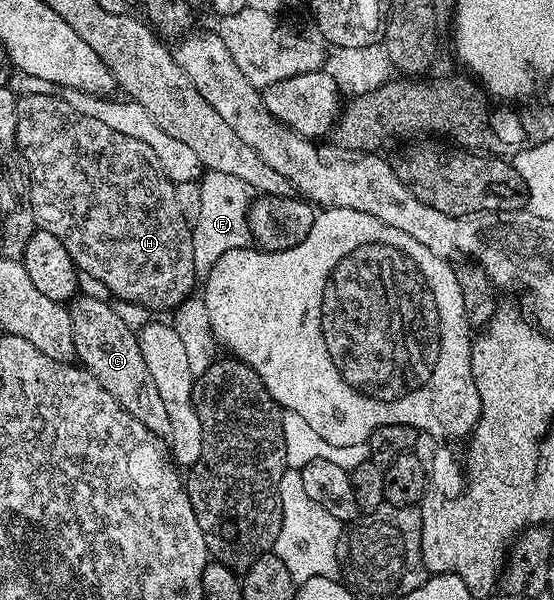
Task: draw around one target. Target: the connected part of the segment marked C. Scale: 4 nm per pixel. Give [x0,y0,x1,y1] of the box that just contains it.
[68,296,172,439]

